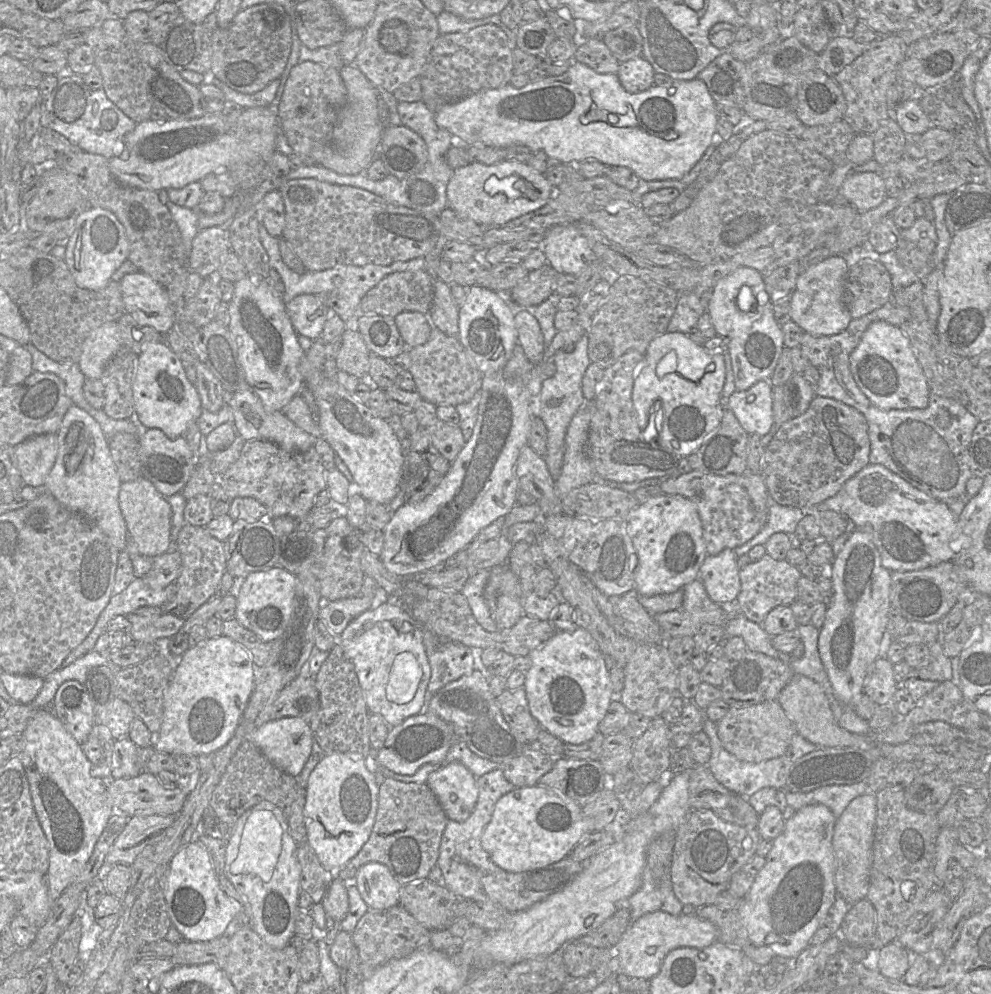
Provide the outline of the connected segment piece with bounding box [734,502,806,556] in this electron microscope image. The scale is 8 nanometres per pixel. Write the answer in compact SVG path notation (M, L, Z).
M770 502L768 519L760 532L745 544L734 549L736 556L747 554L754 546L764 545L777 532L793 535L806 510Z

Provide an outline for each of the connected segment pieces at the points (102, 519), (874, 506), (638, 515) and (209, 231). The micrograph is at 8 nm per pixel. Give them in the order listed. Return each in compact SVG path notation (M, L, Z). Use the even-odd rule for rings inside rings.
M73 404L63 417L57 437L56 461L43 490L52 494L67 509L96 525L119 551L124 551L127 546L127 527L119 505L122 482L99 423Z
M868 463L848 479L835 496L816 507L817 510L832 510L844 515L853 522L857 529L869 534L880 553L882 565L890 572L924 569L942 562L952 561L956 555L950 544L957 539L961 532L958 517L947 504L915 488L883 465Z
M660 494L634 508L626 519L637 565L634 571L634 590L642 596L669 594L683 589L698 578L699 569L708 556L705 551L701 521L696 506L682 496Z
M226 227L199 229L192 240L188 270L202 277L214 277L230 249Z

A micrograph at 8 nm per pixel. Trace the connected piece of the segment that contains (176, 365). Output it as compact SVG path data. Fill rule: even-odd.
M163 341L148 343L138 355L132 389L134 419L145 428L160 429L170 439L182 436L203 410L198 391L187 379L179 357Z

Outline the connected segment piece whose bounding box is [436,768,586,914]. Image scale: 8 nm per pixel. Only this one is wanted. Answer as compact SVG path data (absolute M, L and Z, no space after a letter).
M500 768L477 777L476 785L479 793L473 812L464 822L448 819L436 863L442 871L444 886L459 899L497 904L512 914L558 892L582 872L586 863L574 861L570 856L544 868L520 873L507 872L498 867L483 849L481 837L491 820L496 802L515 787L507 781Z

